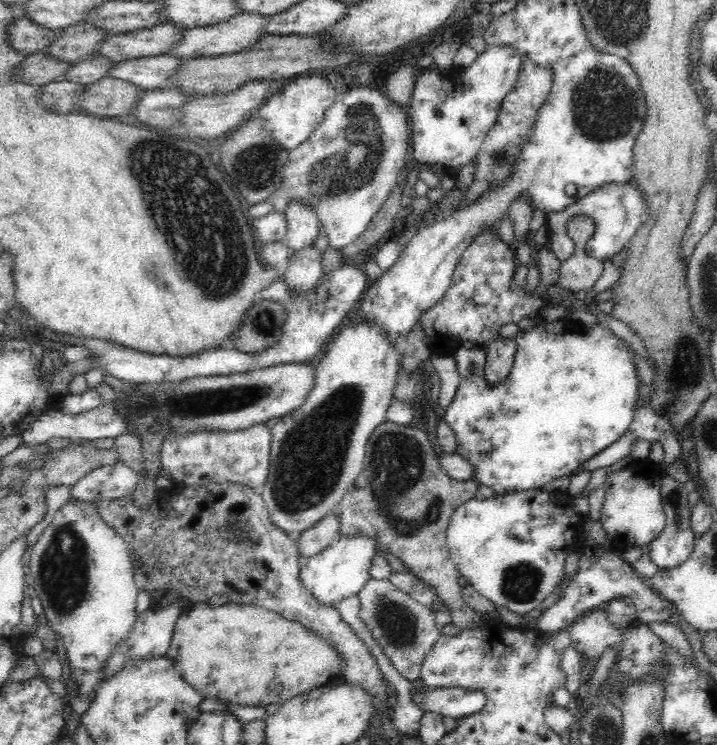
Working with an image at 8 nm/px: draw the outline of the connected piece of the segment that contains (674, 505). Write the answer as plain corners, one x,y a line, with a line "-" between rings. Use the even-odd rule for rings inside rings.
664,477
661,487
662,507
666,513
663,531
648,545
650,560
658,569
673,569
684,564
695,547
694,533
690,531
691,512
688,504
689,489

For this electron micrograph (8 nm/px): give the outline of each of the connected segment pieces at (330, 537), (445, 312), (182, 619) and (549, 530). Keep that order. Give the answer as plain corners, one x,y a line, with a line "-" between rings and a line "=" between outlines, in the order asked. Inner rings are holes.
330,513
322,521
306,528
298,538
299,554
313,557
332,544
338,534
338,522
339,517
=
497,229
482,231
465,250
459,263
453,272
453,279
442,298
422,313
420,322
424,327
424,332
430,340
430,350
432,353
449,354
452,350
460,347
465,340
471,340
476,346
482,346
486,353
486,364
484,366
484,374
486,380
494,386
498,382
504,382
512,362
514,360
515,346
514,338
502,339
498,332
502,326
506,324
517,323
522,318
530,316
531,312
538,311
542,308
543,300
538,294
528,294
524,292
522,287
515,291
510,291
510,280
516,268
514,248
504,245
498,237
=
204,602
184,608
175,622
165,656
177,666
182,678
205,699
214,698
226,704
231,702
242,706
281,705
299,694
321,687
332,674
338,672
338,666
342,666
332,645
326,639
306,631
306,627
268,609
236,603
212,606
=
530,489
515,492
506,492
503,494
495,494
488,500
478,500
476,498
462,504
462,506
456,508
454,514
452,514
450,523
447,528
447,547
451,558
456,564
460,575
464,576
468,581
468,585
471,585
478,591
483,597
491,600
495,605
504,606
512,612
522,614
529,610
534,610
537,606
548,596
552,594
555,587
561,582
564,573
564,564
566,564
566,558
568,554
572,552
579,552
583,544
581,544
581,532
585,528
585,521
587,518
580,517
574,512
574,497
572,496
560,496
560,492
550,492
544,490

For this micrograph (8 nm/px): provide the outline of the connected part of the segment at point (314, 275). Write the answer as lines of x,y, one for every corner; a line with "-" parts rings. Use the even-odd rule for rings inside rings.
314,245
297,251
291,253
282,278
294,295
314,290
323,275
321,254

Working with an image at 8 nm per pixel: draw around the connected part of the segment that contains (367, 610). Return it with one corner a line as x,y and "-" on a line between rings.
370,578
358,591
357,597
358,617
362,625
366,625
372,639
382,649
384,657
402,677
411,682
420,680
424,659
441,635
441,631
434,623
432,607
412,599
410,595
394,586
389,579

